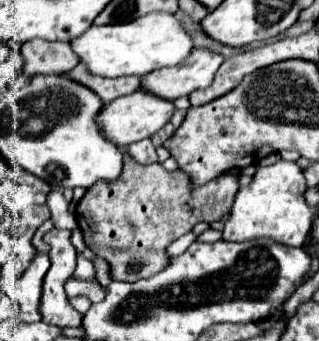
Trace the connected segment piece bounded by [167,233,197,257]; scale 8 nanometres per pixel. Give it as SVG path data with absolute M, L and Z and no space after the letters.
M187 233L187 235L183 235L183 237L179 237L177 241L173 241L171 245L169 245L169 249L167 249L167 253L169 253L169 257L175 257L175 255L179 255L179 253L183 253L193 241L197 239L197 235L195 233Z

